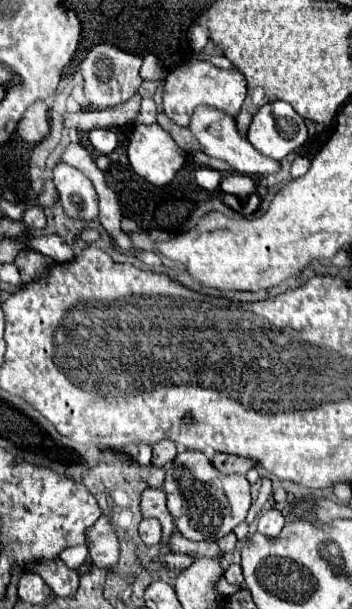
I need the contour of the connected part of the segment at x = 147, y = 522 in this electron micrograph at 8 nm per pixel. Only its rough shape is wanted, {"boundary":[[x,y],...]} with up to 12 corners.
{"boundary":[[142,519],[140,537],[158,545],[162,527],[158,519]]}

